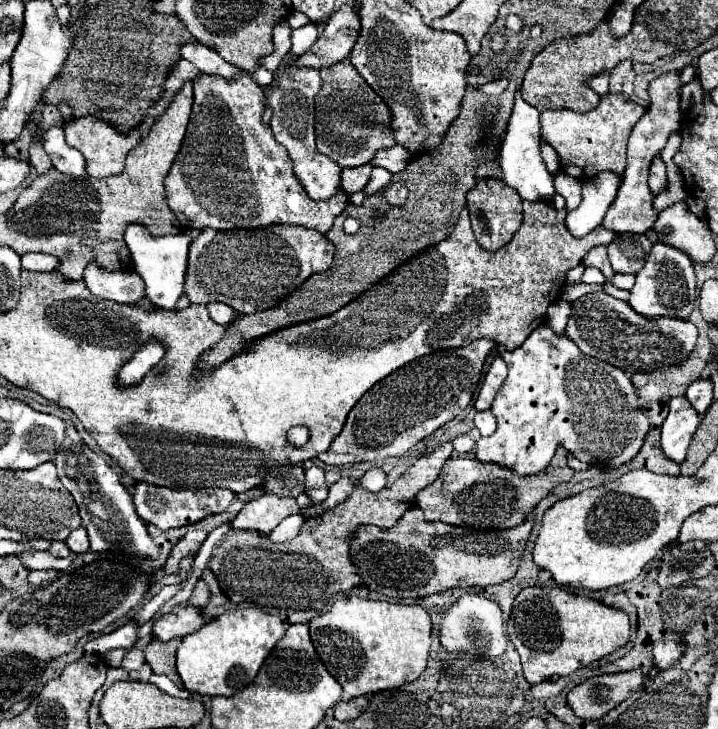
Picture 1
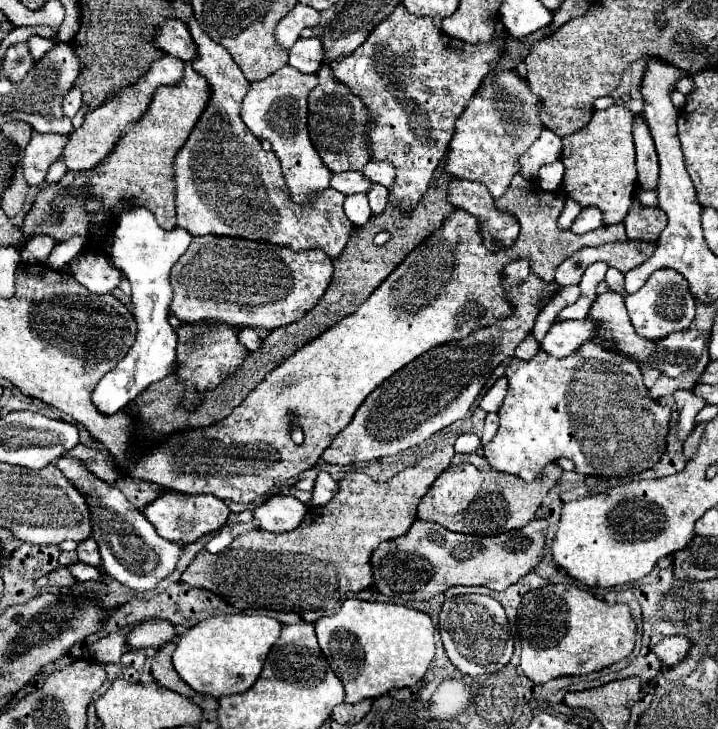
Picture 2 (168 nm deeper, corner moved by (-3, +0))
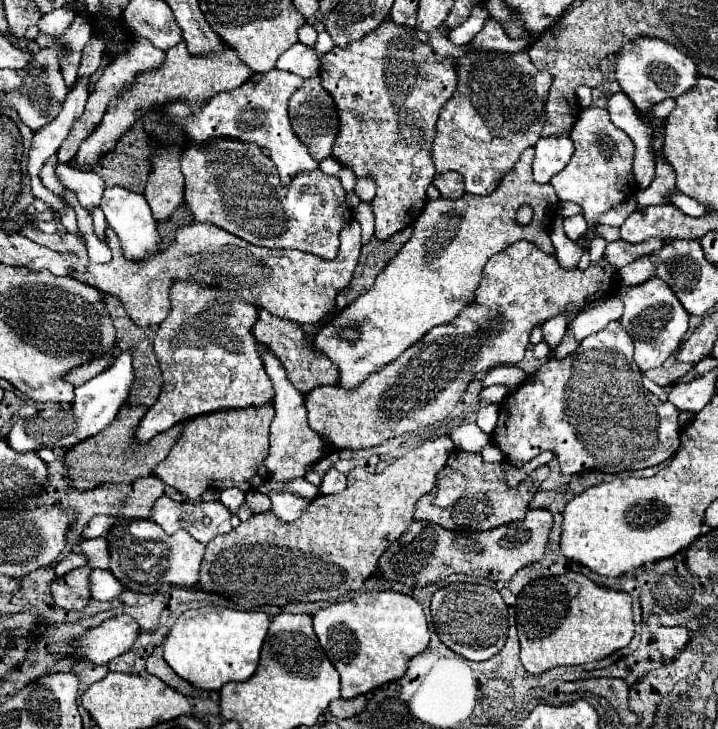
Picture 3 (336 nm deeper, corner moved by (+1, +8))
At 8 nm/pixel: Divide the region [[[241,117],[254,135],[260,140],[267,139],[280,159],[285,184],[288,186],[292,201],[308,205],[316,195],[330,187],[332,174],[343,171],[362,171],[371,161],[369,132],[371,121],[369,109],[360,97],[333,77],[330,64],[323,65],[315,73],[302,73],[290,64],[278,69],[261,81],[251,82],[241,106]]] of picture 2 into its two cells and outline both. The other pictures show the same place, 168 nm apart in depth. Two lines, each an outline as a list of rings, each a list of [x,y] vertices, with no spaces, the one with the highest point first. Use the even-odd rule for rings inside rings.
[[[323,62],[317,75],[319,81],[308,94],[308,132],[312,146],[332,174],[362,171],[362,168],[371,161],[369,109],[363,105],[360,97],[354,96],[347,85],[333,77],[330,64]]]
[[[290,64],[261,81],[251,82],[241,106],[241,117],[254,135],[267,139],[280,159],[285,184],[292,201],[308,205],[316,195],[330,187],[332,171],[321,161],[308,132],[308,94],[318,82],[315,73],[302,73]]]

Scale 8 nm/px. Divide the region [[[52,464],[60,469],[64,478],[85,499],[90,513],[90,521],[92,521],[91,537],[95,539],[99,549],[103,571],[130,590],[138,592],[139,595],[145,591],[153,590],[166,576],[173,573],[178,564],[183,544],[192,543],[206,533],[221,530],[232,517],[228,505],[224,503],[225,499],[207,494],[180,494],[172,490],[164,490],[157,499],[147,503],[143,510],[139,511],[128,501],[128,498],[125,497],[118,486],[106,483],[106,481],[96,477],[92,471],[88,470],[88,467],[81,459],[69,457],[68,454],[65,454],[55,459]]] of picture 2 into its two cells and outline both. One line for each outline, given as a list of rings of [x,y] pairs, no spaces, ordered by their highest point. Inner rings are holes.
[[[61,455],[52,464],[60,469],[64,478],[85,499],[92,521],[91,537],[95,539],[99,549],[103,571],[139,595],[153,590],[166,576],[173,573],[182,552],[181,543],[160,537],[142,511],[128,501],[118,486],[96,477],[88,470],[84,461],[77,457]]]
[[[164,490],[154,501],[147,503],[142,510],[147,521],[155,527],[158,535],[167,541],[183,544],[192,543],[206,533],[216,532],[226,526],[232,513],[225,499],[207,494],[180,494],[177,491]]]

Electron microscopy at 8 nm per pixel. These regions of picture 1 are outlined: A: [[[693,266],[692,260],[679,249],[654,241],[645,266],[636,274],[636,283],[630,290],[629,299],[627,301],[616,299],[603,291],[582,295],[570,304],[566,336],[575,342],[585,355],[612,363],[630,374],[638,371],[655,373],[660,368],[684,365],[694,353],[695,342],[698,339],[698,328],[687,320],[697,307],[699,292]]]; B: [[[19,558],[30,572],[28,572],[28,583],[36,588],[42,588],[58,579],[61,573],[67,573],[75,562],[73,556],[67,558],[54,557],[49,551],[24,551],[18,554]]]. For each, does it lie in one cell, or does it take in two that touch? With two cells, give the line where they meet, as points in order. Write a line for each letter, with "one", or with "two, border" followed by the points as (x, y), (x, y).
A: two, border (625, 302), (639, 315), (646, 316), (649, 319), (667, 316), (686, 320)
B: two, border (30, 570), (55, 569), (60, 573)

